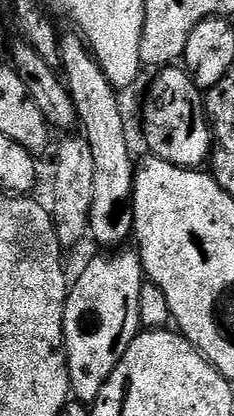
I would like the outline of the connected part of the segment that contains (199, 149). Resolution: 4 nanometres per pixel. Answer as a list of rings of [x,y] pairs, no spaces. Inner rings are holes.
[[[166,66],[156,73],[145,96],[141,124],[145,127],[145,144],[152,155],[180,168],[200,169],[213,151],[213,130],[205,114],[205,98],[193,77],[181,66]]]

